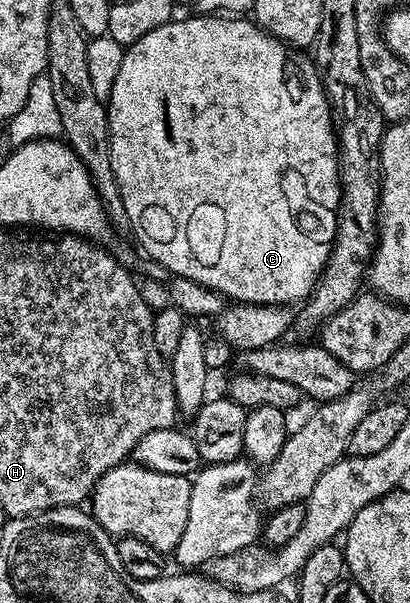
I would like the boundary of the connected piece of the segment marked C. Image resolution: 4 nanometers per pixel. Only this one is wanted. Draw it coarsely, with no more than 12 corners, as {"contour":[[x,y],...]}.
{"contour":[[177,17],[110,92],[140,246],[307,299],[340,143],[315,61]]}

